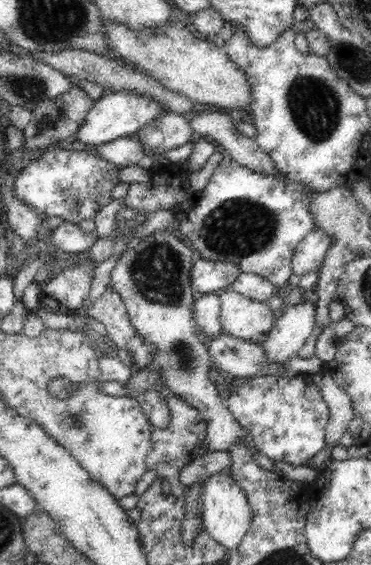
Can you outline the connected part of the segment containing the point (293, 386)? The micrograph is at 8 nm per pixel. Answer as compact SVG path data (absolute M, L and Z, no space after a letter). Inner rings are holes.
M306 374L251 377L237 385L223 400L239 421L251 431L258 452L272 461L299 466L325 448L326 427L330 410L319 386Z

